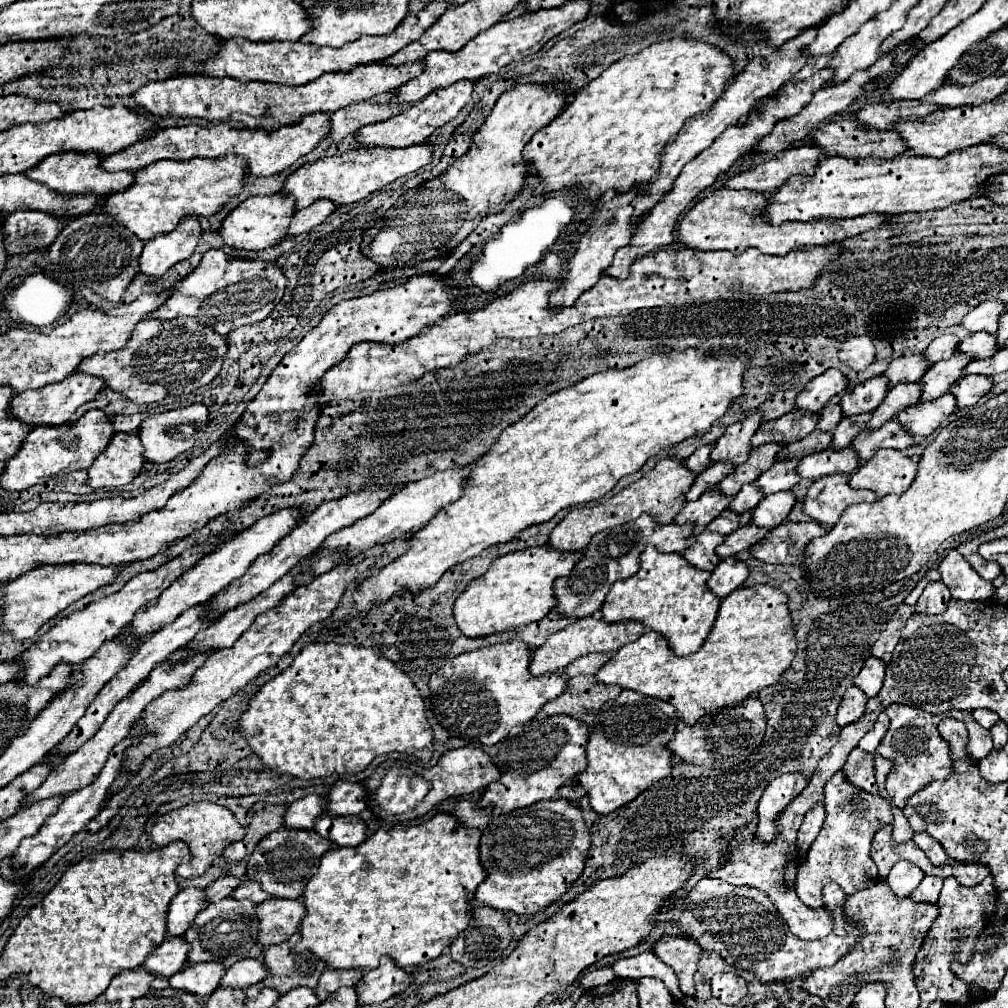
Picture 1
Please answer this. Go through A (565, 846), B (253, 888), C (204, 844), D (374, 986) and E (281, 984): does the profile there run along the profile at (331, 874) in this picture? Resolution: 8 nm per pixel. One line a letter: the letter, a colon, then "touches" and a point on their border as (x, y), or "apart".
A: touches (482, 865)
B: apart
C: apart
D: touches (395, 963)
E: touches (316, 956)

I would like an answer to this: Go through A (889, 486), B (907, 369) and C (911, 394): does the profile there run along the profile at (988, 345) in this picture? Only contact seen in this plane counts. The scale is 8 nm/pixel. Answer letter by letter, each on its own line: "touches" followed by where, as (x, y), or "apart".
A: apart
B: apart
C: apart

